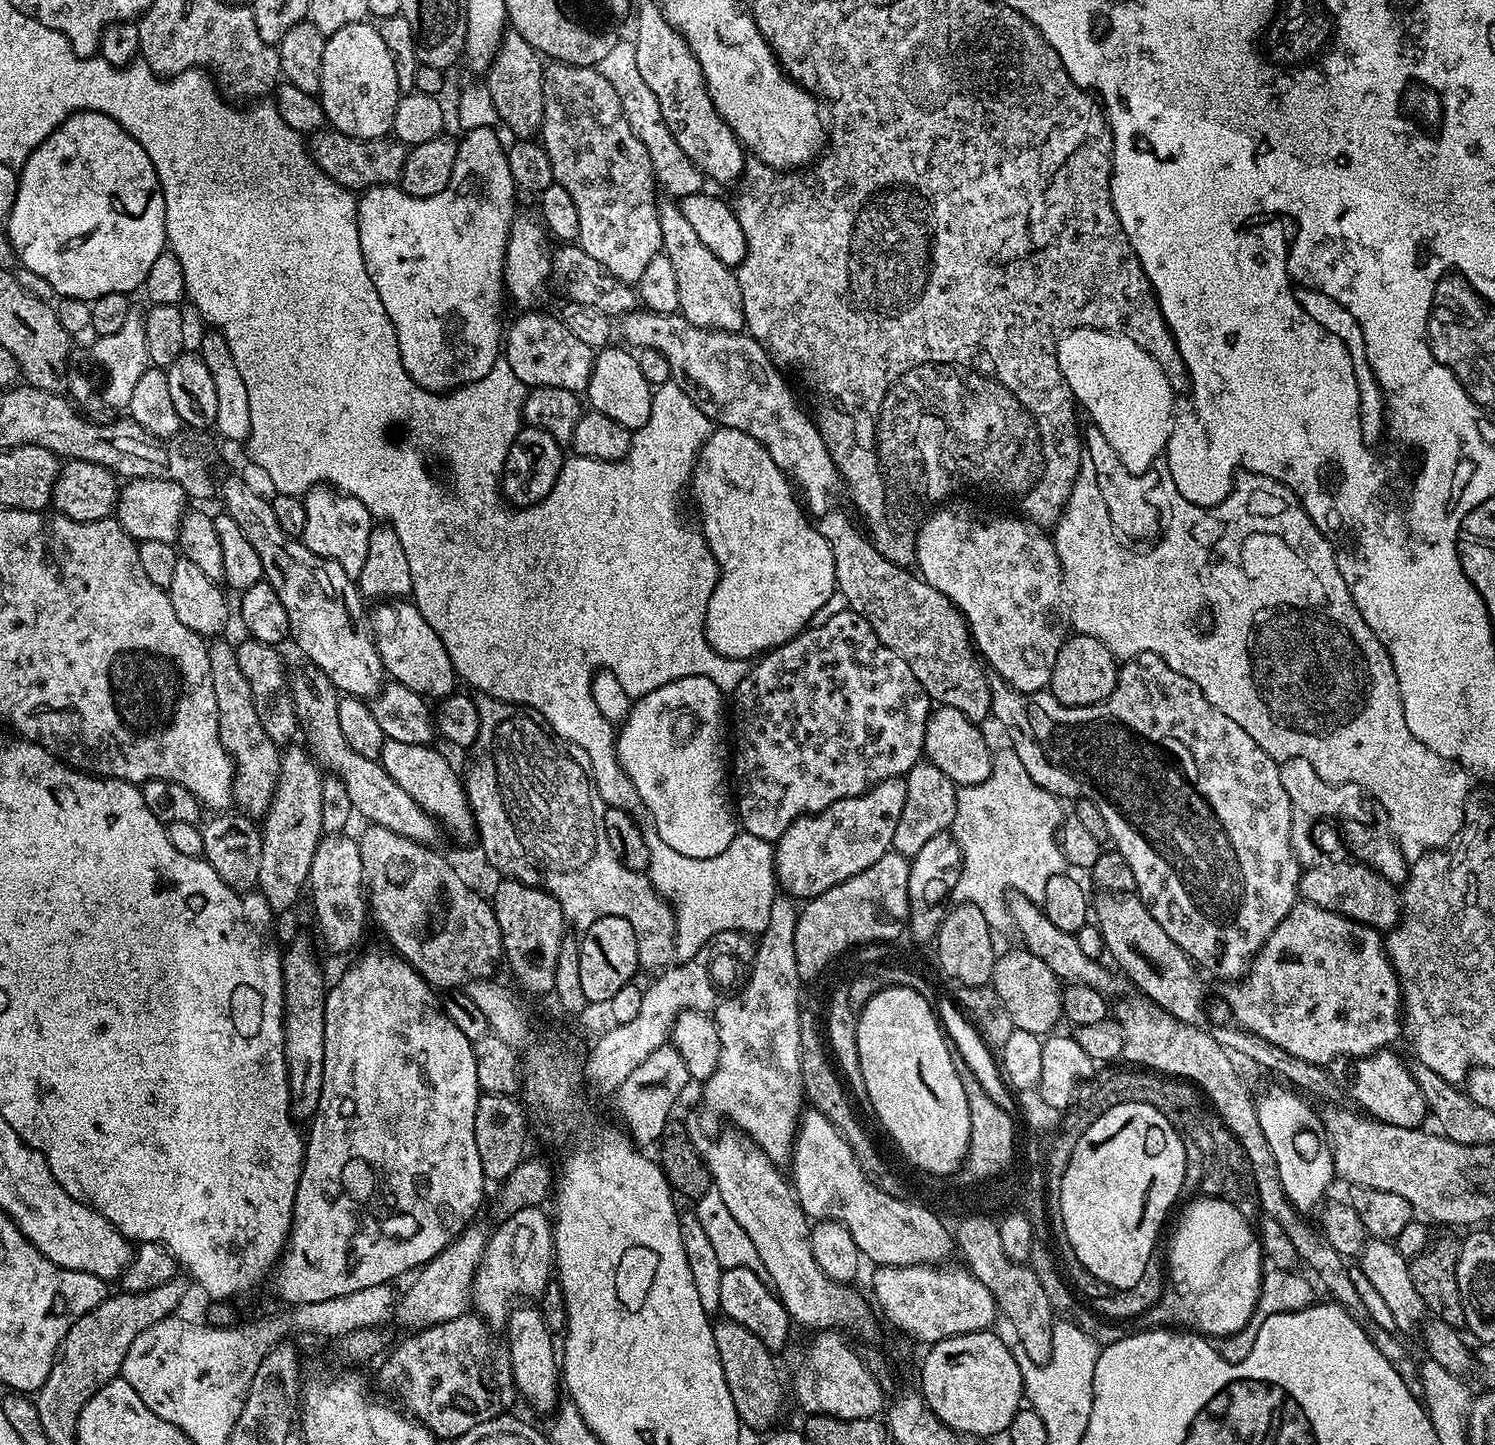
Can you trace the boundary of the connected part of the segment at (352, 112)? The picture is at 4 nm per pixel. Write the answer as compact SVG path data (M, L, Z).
M372 22L342 26L324 41L322 86L318 99L324 119L335 131L359 140L382 140L391 133L394 110L401 98L390 50Z

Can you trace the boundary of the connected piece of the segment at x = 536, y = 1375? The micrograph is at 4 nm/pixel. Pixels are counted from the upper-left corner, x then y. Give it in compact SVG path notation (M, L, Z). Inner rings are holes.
M524 1302L513 1307L511 1314L508 1315L506 1347L512 1377L521 1401L525 1400L536 1412L552 1414L562 1400L562 1364L558 1359L557 1345L556 1348L552 1345L554 1334L548 1329L546 1322L542 1322L539 1307L532 1305L531 1308L528 1304L531 1303Z

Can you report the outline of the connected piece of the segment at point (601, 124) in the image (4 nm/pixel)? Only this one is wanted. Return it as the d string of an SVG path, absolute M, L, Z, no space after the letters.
M549 63L544 70L544 117L540 136L554 166L554 181L574 198L578 210L579 246L590 258L602 262L614 278L635 285L650 260L661 255L662 226L658 226L658 185L651 168L650 154L635 136L624 117L622 102L614 87L596 68Z

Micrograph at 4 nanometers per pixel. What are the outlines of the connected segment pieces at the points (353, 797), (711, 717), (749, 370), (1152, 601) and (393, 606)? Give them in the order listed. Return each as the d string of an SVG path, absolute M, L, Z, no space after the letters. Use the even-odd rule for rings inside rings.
M311 667L308 672L300 673L290 682L292 701L295 702L297 721L306 732L307 745L313 759L323 769L341 777L347 784L353 811L362 816L367 823L384 826L394 833L402 834L412 841L418 841L428 847L437 847L444 835L443 825L428 812L422 810L414 798L407 794L402 786L398 786L394 778L387 774L383 764L377 760L366 759L362 754L350 749L350 744L342 733L338 721L339 693L321 671Z
M687 676L678 678L666 686L658 686L658 690L650 690L650 694L639 697L633 703L632 709L629 710L628 717L624 719L623 724L619 725L616 732L616 753L620 759L620 765L622 770L626 770L630 782L634 782L634 790L638 790L645 809L652 816L653 826L658 830L662 842L668 843L673 850L678 850L678 854L686 854L686 858L714 858L718 854L722 854L722 850L726 850L726 846L730 846L730 842L736 837L738 831L734 792L730 787L730 752L729 749L728 752L724 749L724 724L726 728L725 693L720 692L718 686L714 686L714 682L710 682L710 678Z
M647 310L626 313L619 321L618 332L619 335L620 332L624 335L625 345L636 350L658 350L658 354L665 356L666 362L670 362L672 379L682 386L682 390L686 390L686 394L690 394L690 398L694 398L698 410L702 410L702 414L706 414L713 425L742 430L742 434L750 434L750 438L758 441L771 454L789 481L802 493L803 503L809 513L816 512L815 515L821 517L837 507L836 499L840 496L840 488L842 492L842 481L840 472L830 458L830 450L826 450L824 432L816 429L815 422L808 420L807 414L796 405L796 396L788 389L783 374L776 372L780 371L777 365L753 336L743 331L721 332L699 328L681 314L662 314Z
M1087 462L1081 463L1076 474L1076 481L1072 483L1072 492L1068 495L1066 506L1054 525L1056 553L1060 559L1060 568L1064 572L1066 596L1070 601L1066 620L1071 631L1100 639L1121 661L1132 660L1143 652L1158 654L1158 658L1162 658L1162 662L1166 662L1170 670L1178 670L1178 674L1190 678L1190 682L1194 682L1194 686L1202 690L1210 706L1222 710L1226 718L1238 722L1238 726L1242 726L1242 730L1246 730L1246 734L1250 734L1250 738L1254 738L1254 742L1258 742L1258 746L1262 746L1262 750L1266 750L1270 758L1278 762L1290 758L1306 758L1306 762L1314 766L1318 778L1322 778L1326 783L1357 784L1371 799L1373 796L1381 804L1388 816L1386 826L1409 862L1417 860L1424 852L1446 848L1459 835L1463 827L1465 800L1472 789L1471 775L1456 760L1443 758L1436 751L1430 750L1428 745L1418 742L1414 734L1410 734L1410 726L1406 726L1406 714L1402 710L1400 687L1398 678L1394 674L1390 654L1382 646L1374 630L1366 626L1366 618L1362 618L1358 606L1354 606L1354 598L1346 586L1346 578L1342 578L1338 570L1336 551L1333 550L1331 542L1317 530L1316 524L1300 505L1300 499L1285 485L1276 488L1276 481L1268 484L1268 476L1260 480L1252 480L1252 492L1248 492L1248 496L1252 496L1252 504L1264 504L1260 512L1268 512L1268 516L1272 516L1272 520L1268 520L1268 532L1272 532L1272 536L1254 536L1252 548L1236 548L1236 552L1240 552L1240 564L1232 564L1232 560L1228 560L1228 564L1220 564L1220 580L1224 580L1224 584L1200 584L1200 580L1192 580L1192 584L1176 584L1176 576L1172 576L1172 588L1168 588L1166 566L1169 562L1167 560L1164 560L1162 564L1152 565L1152 560L1148 560L1148 551L1129 554L1116 547L1111 533L1108 533L1106 518L1108 511L1106 502L1102 502L1102 490L1098 490L1094 466ZM1207 608L1212 615L1212 625L1209 626L1208 632L1203 632L1196 625L1196 619Z
M396 598L391 602L380 602L370 612L372 640L376 643L378 654L384 663L385 673L395 683L410 686L425 698L443 698L451 696L458 688L458 677L450 662L450 654L446 654L446 646L442 646L442 638L434 634L430 622L422 618L415 603L404 598Z

